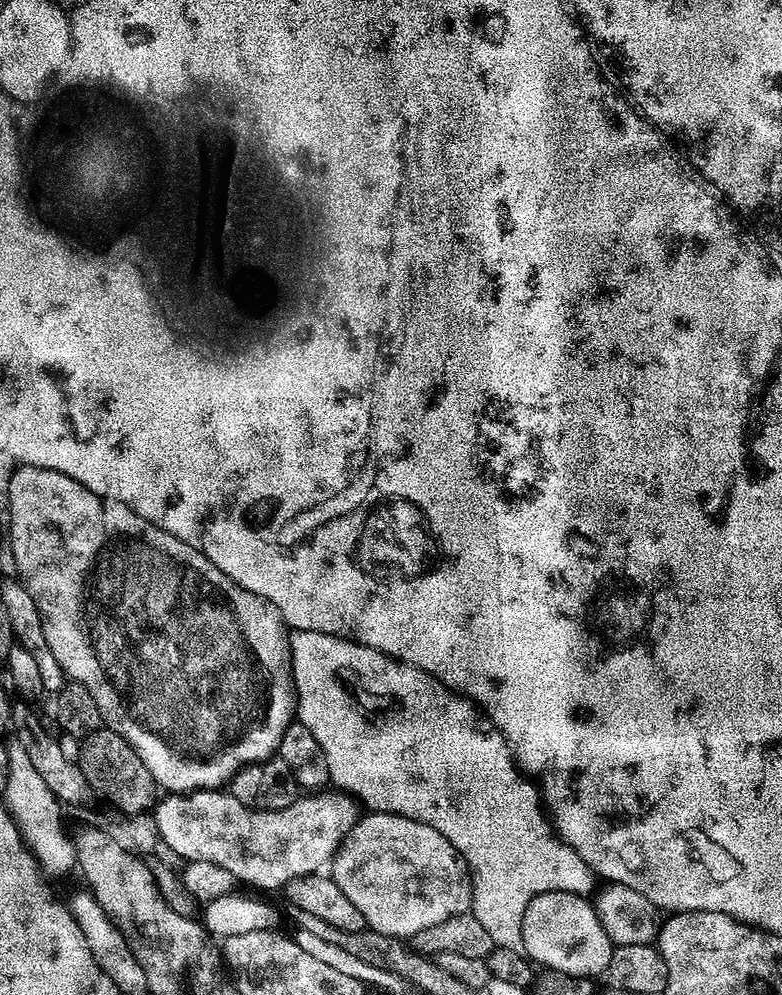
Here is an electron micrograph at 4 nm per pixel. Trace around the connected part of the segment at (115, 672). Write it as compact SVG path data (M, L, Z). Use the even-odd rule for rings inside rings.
M26 464L17 467L13 471L10 478L6 527L8 527L8 540L12 543L9 545L10 550L14 554L15 571L20 571L18 573L20 583L26 586L26 590L30 590L30 594L38 606L40 617L42 618L42 630L46 634L46 643L50 645L50 651L54 653L54 658L58 658L58 666L62 666L64 675L68 680L77 680L82 686L86 686L86 690L90 690L94 702L98 702L101 721L107 727L113 728L118 734L122 734L122 738L126 738L126 742L130 742L130 746L134 746L138 758L142 758L142 762L146 762L146 770L150 770L150 774L155 778L157 785L165 793L187 794L189 792L223 789L237 772L243 772L249 766L256 766L261 762L267 762L277 755L280 745L284 743L290 729L293 727L294 717L298 712L298 689L294 679L294 653L290 643L290 628L284 621L283 613L275 608L269 600L262 598L258 594L254 594L242 587L241 584L236 584L231 577L227 576L222 570L218 570L218 566L214 566L214 562L210 562L210 558L206 558L201 552L194 550L194 546L190 546L186 542L174 538L174 534L166 534L166 530L162 530L150 522L146 522L146 518L134 514L134 510L130 510L130 506L126 506L117 500L105 500L98 494L94 494L90 490L83 488L74 478L70 478L58 470L46 470L45 468Z

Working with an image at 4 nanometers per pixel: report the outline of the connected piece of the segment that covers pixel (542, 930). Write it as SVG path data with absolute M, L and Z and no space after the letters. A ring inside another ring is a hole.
M547 891L536 895L523 914L522 940L523 952L533 963L571 977L597 978L607 973L614 950L595 905L572 891Z

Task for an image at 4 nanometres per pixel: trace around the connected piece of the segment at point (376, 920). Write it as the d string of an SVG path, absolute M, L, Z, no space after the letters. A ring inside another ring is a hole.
M373 812L361 815L346 834L330 865L332 881L354 902L365 925L379 934L411 938L418 930L426 930L446 918L460 916L472 906L472 877L467 862L456 853L454 846L434 826L426 826L405 816L389 812Z

